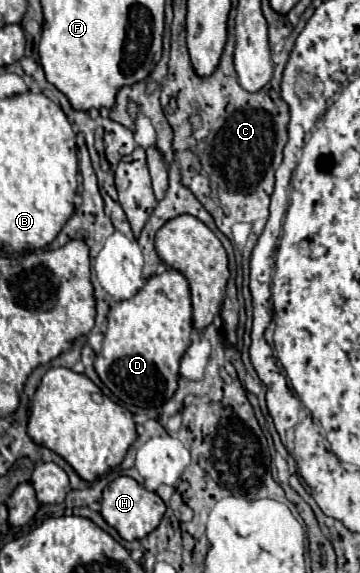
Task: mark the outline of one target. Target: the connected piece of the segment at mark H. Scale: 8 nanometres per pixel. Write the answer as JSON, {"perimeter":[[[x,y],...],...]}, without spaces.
{"perimeter":[[[119,476],[118,479],[114,479],[106,489],[104,489],[104,497],[100,501],[100,513],[104,517],[104,521],[114,527],[118,531],[118,535],[126,541],[134,541],[134,539],[142,539],[146,537],[148,533],[152,533],[164,511],[166,511],[166,505],[164,501],[152,493],[152,491],[146,491],[142,485],[138,485],[132,477]]]}

